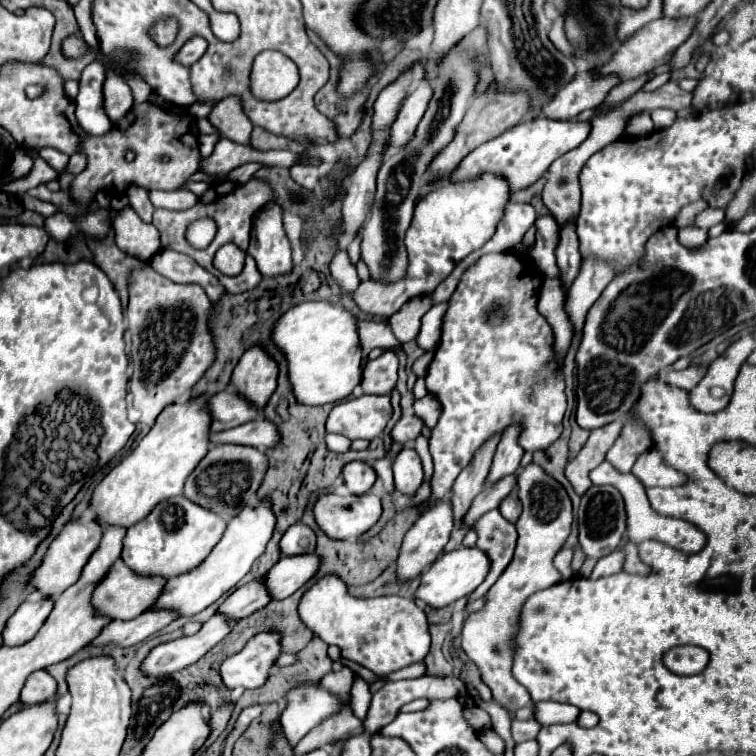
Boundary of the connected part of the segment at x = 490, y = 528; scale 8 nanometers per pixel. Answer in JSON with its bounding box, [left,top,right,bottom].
[468,509,516,602]

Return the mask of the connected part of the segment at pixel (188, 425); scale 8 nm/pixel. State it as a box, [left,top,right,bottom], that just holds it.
[90,397,212,527]

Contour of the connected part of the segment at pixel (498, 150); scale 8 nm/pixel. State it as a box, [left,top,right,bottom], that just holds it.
[450,117,590,191]

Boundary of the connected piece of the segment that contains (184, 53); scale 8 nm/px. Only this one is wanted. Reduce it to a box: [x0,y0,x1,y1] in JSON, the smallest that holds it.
[176,35,208,67]

